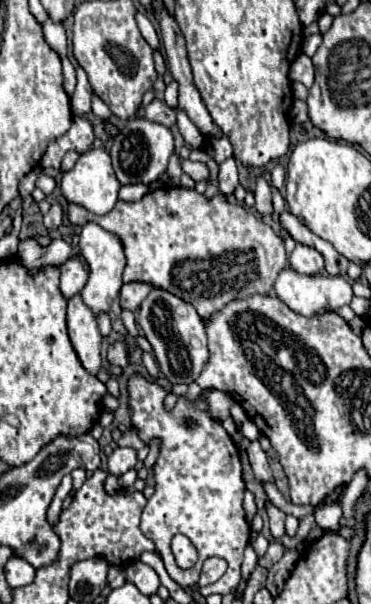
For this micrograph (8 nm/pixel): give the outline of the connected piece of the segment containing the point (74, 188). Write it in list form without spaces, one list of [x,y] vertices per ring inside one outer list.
[[[90,148],[88,152],[80,154],[76,166],[72,170],[68,170],[68,172],[62,174],[60,190],[62,190],[62,196],[68,202],[80,204],[80,206],[84,206],[86,210],[90,210],[94,214],[106,214],[106,212],[110,212],[110,208],[114,208],[114,204],[118,200],[120,184],[118,184],[118,180],[114,176],[108,152],[104,148]]]

